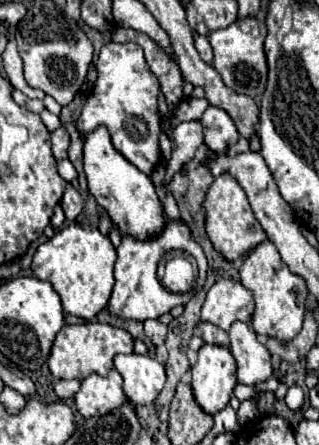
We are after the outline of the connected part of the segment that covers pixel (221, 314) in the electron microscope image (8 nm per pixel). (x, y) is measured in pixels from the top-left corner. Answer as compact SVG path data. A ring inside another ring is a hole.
M223 278L213 284L207 292L205 304L201 308L201 320L211 322L223 330L229 330L235 320L251 324L255 310L255 300L239 280Z

